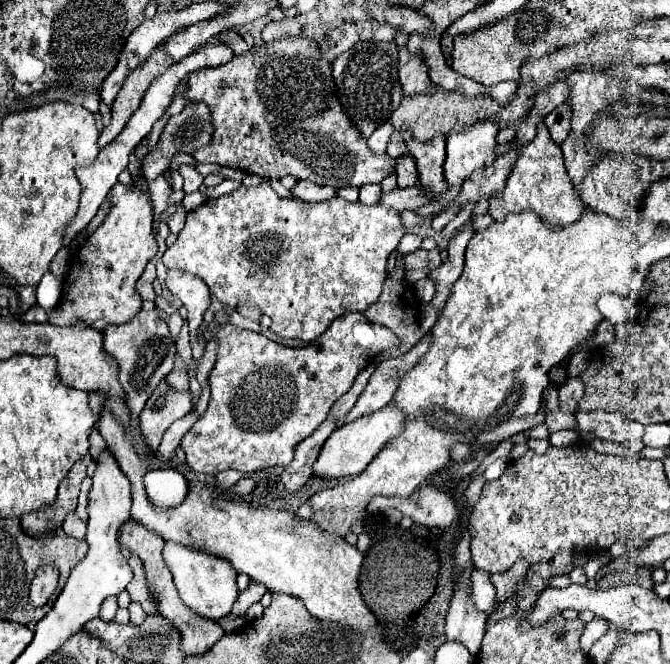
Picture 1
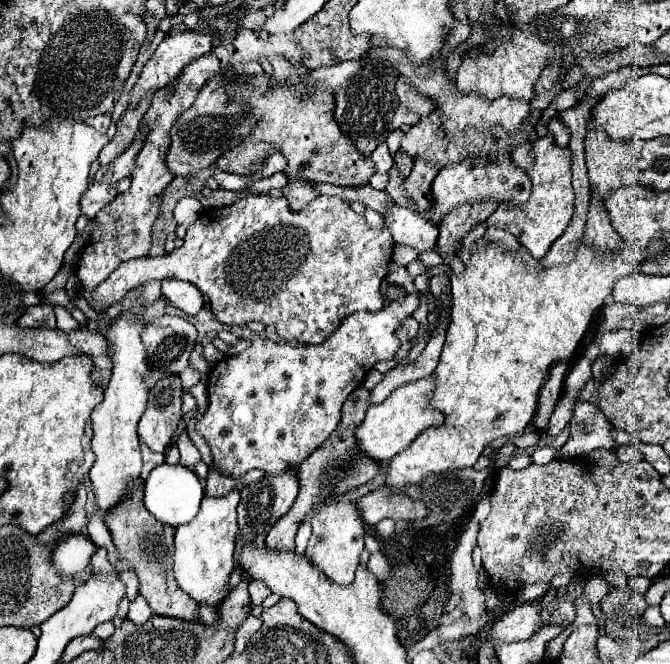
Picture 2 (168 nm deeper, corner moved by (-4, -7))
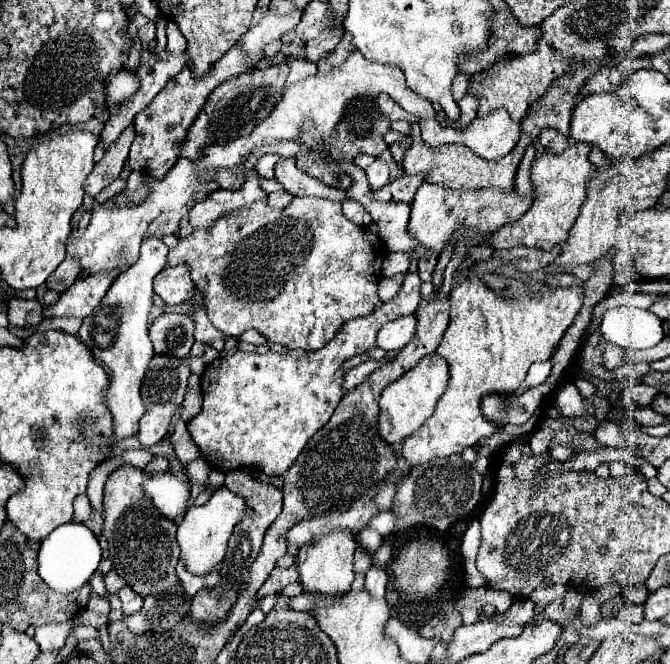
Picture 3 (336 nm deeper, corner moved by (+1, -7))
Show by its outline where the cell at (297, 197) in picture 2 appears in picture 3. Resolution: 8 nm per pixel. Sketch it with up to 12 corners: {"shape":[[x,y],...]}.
{"shape":[[273,192],[267,196],[271,208],[285,208],[293,196],[289,192]]}

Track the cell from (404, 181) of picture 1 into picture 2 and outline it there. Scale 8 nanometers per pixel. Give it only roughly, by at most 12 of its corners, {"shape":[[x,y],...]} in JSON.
{"shape":[[398,150],[394,162],[400,176],[408,176],[412,170],[412,158]]}

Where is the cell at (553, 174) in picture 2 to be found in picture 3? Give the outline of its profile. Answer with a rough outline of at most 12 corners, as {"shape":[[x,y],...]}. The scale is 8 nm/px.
{"shape":[[591,144],[543,152],[533,206],[497,248],[565,244],[587,198]]}

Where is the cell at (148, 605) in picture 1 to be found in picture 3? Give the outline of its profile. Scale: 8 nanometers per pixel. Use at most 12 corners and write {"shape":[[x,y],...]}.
{"shape":[[115,570],[103,576],[105,586],[111,594],[125,586]]}

